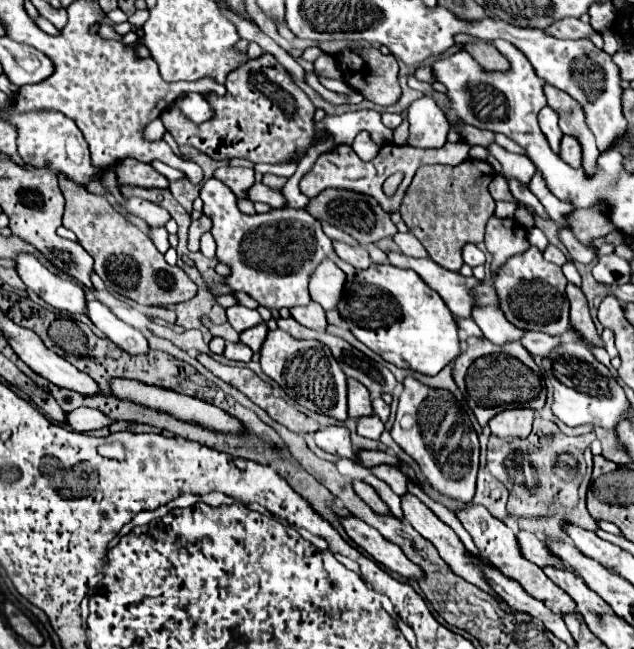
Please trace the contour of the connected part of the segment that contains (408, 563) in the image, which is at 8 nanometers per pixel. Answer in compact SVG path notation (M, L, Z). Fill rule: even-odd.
M344 518L342 520L346 534L360 546L364 548L374 560L378 560L380 564L384 564L388 570L398 572L400 576L408 578L408 580L424 580L426 574L424 570L414 564L402 550L400 546L396 546L394 542L386 540L378 530L374 530L372 526L368 526L366 522L358 520L358 518Z

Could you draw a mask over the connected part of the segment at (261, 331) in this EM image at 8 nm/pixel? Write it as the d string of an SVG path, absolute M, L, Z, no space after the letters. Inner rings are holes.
M262 322L262 324L256 324L256 326L248 328L246 332L242 332L240 340L242 340L242 344L246 344L254 352L258 352L260 346L262 346L262 342L264 342L264 338L266 338L266 334L268 334L268 326Z

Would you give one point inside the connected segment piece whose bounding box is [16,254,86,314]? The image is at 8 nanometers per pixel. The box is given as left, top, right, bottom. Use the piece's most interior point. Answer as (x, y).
(65, 295)

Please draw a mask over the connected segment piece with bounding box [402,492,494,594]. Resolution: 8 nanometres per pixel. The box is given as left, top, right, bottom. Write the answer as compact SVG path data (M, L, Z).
M406 492L402 496L402 510L404 510L404 520L408 520L418 534L422 534L426 540L430 540L438 548L440 556L458 576L494 594L488 582L484 582L482 572L478 572L478 566L466 556L466 548L456 536L456 532L448 524L444 524L420 498Z

